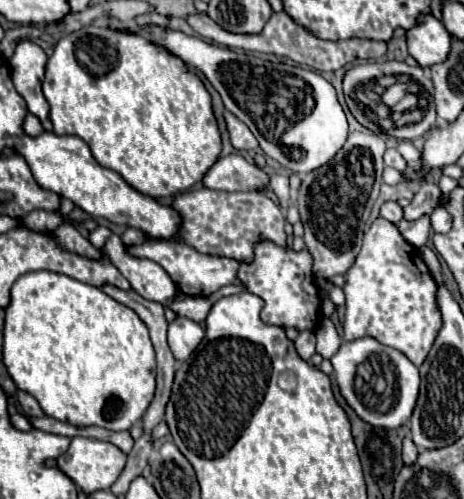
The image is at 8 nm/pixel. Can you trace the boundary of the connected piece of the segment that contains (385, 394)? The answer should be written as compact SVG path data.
M365 336L343 342L339 352L331 358L331 364L341 396L363 422L387 430L395 430L407 424L419 394L419 370L405 354Z

